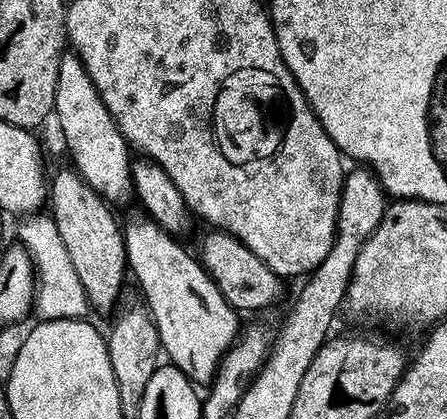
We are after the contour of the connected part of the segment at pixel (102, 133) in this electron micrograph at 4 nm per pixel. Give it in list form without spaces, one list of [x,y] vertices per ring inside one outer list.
[[[65,52],[60,56],[54,118],[60,121],[60,134],[68,145],[68,154],[73,162],[71,165],[84,182],[90,184],[90,188],[94,188],[94,192],[98,192],[109,204],[124,202],[128,197],[131,199],[134,193],[131,174],[133,159],[128,158],[130,147],[124,140],[124,133],[117,128],[115,120],[112,119],[112,113],[106,108],[98,88],[94,88],[94,80],[90,80],[82,60],[74,52]]]

